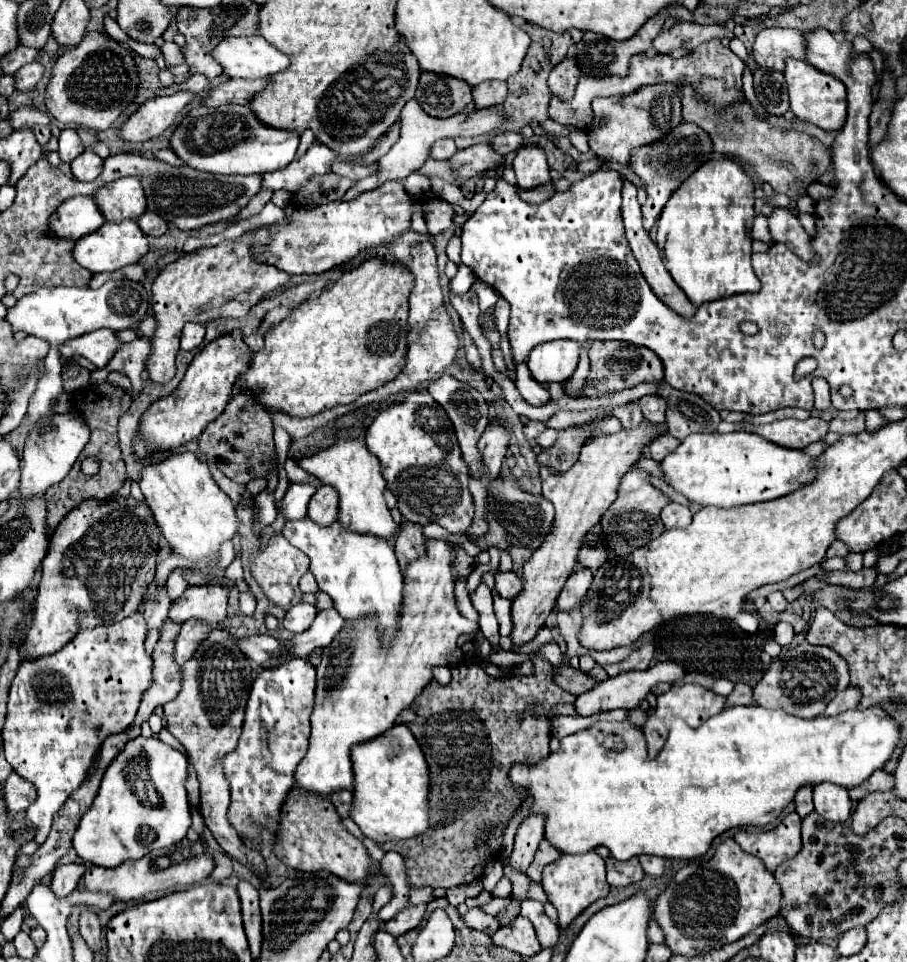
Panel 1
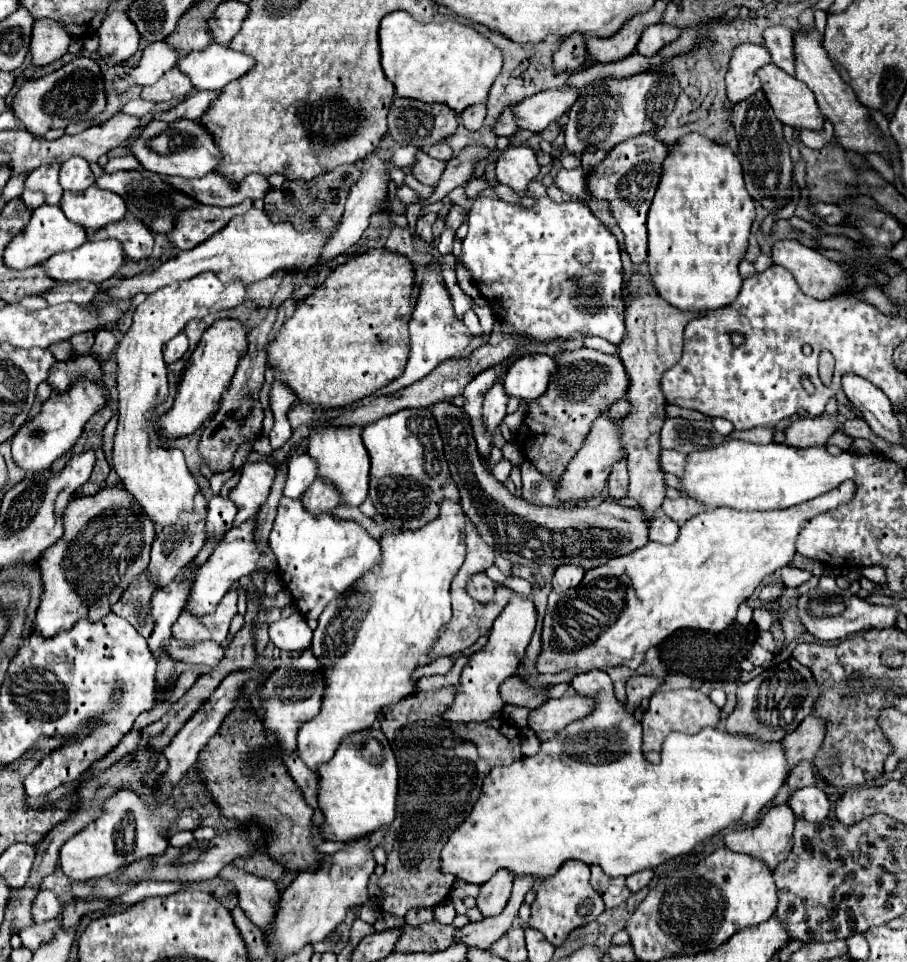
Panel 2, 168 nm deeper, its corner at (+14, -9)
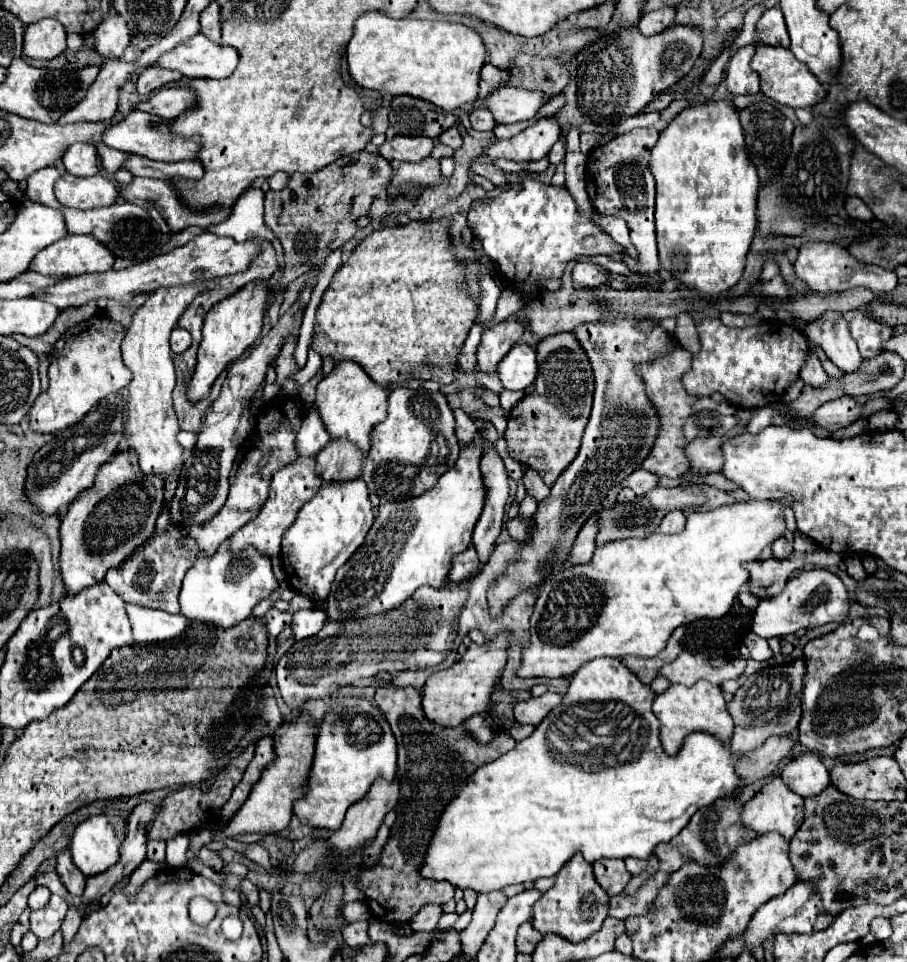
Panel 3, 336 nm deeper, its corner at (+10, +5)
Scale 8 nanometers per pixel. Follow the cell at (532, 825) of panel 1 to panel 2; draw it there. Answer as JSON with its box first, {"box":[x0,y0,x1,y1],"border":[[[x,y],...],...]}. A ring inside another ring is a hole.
{"box":[476,870,514,918],"border":[[[500,870],[486,884],[482,884],[480,894],[476,896],[476,908],[480,910],[482,918],[498,916],[504,910],[512,892],[512,882],[514,876],[510,872]]]}

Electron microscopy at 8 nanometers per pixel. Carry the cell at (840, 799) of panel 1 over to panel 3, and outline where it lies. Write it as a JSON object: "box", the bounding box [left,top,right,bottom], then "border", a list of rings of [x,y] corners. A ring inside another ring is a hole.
{"box":[780,754,830,798],"border":[[[800,754],[784,766],[780,778],[802,798],[814,798],[830,786],[830,774],[816,754]]]}

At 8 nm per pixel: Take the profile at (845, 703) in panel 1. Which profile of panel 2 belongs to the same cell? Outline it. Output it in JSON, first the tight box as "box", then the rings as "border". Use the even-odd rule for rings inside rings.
{"box":[780,714,826,768],"border":[[[812,714],[808,718],[804,718],[802,724],[794,732],[784,736],[784,742],[780,742],[780,744],[784,744],[788,764],[792,764],[792,768],[794,768],[800,760],[812,762],[816,752],[820,750],[824,732],[826,732],[826,726],[822,720],[818,720]]]}

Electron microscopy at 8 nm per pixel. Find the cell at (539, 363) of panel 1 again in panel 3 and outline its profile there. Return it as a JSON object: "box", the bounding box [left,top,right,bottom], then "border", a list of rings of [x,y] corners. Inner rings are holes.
{"box":[498,344,538,390],"border":[[[516,344],[508,356],[498,366],[500,382],[506,390],[524,390],[528,388],[538,374],[536,348],[530,344]]]}

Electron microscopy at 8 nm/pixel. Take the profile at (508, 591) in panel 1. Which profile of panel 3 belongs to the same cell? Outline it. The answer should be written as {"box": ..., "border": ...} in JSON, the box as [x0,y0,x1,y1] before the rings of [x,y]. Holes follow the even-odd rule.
{"box":[448,546,480,582],"border":[[[470,546],[468,550],[464,550],[464,554],[460,554],[460,558],[456,558],[456,562],[452,562],[452,574],[448,574],[448,578],[452,582],[464,582],[476,576],[478,570],[480,570],[480,560],[476,550]]]}

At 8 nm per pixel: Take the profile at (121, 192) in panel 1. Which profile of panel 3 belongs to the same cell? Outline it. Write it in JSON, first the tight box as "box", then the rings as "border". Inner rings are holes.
{"box":[56,172,120,210],"border":[[[66,172],[64,178],[56,182],[56,198],[62,206],[74,210],[94,210],[112,206],[120,198],[120,190],[112,180],[104,178],[102,174],[78,178]]]}

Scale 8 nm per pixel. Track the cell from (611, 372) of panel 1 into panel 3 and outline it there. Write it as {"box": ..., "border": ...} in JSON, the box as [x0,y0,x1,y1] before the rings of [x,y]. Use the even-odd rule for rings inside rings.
{"box":[504,332,594,486],"border":[[[570,332],[540,340],[536,346],[540,374],[536,376],[532,394],[526,394],[512,408],[504,436],[510,456],[534,468],[548,486],[576,456],[594,398],[594,372],[586,350],[576,340]]]}

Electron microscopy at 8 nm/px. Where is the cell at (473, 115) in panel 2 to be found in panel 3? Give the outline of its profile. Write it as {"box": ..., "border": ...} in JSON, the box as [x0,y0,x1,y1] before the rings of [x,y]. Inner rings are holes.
{"box":[470,108,496,130],"border":[[[474,108],[470,112],[470,122],[474,130],[492,130],[496,126],[492,112],[486,108]]]}

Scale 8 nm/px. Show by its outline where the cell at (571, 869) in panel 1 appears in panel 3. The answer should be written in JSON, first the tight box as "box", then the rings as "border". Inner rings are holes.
{"box":[532,852,608,942],"border":[[[578,852],[572,860],[568,860],[562,870],[556,874],[556,882],[550,890],[542,894],[542,898],[534,904],[532,912],[532,926],[540,932],[554,932],[570,942],[580,942],[594,932],[600,930],[604,918],[608,916],[608,894],[602,890],[602,886],[594,880],[592,864],[584,860],[584,856]]]}

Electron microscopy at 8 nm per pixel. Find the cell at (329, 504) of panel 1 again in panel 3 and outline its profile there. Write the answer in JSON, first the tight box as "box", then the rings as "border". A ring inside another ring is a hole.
{"box":[316,442,362,484],"border":[[[328,442],[324,452],[316,456],[316,474],[324,484],[348,482],[362,476],[360,454],[348,442]]]}

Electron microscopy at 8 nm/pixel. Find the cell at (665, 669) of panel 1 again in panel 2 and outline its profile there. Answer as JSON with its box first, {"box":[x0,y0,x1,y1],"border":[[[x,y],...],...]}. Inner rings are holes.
{"box":[528,696,592,732],"border":[[[562,696],[558,700],[548,700],[540,708],[532,710],[528,716],[528,728],[534,732],[558,732],[574,720],[584,718],[592,712],[592,700],[582,696]]]}

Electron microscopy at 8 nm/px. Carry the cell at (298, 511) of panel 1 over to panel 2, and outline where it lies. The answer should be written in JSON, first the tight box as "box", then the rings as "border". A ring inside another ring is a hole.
{"box":[284,448,316,498],"border":[[[298,448],[296,452],[290,454],[286,466],[288,466],[288,480],[284,496],[300,498],[316,478],[316,464],[312,464],[312,456],[308,456],[306,450]]]}

